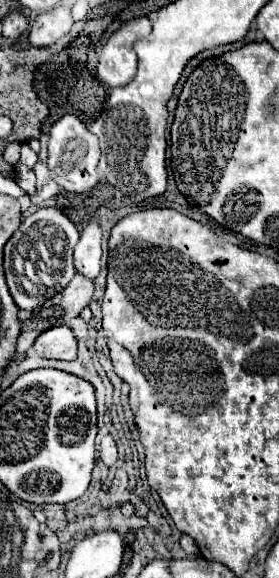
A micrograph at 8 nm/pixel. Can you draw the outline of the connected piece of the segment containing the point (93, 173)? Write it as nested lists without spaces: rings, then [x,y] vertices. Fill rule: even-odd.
[[[65,115],[51,127],[51,131],[49,131],[49,157],[47,157],[47,165],[49,165],[53,181],[57,185],[61,185],[65,191],[75,193],[75,195],[83,195],[83,193],[89,193],[93,187],[97,187],[97,183],[101,181],[99,165],[97,165],[99,157],[101,157],[99,141],[85,127],[85,123],[79,117]]]

